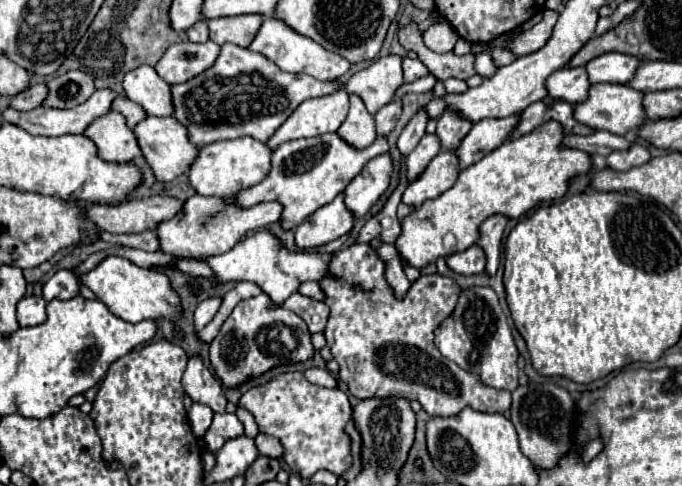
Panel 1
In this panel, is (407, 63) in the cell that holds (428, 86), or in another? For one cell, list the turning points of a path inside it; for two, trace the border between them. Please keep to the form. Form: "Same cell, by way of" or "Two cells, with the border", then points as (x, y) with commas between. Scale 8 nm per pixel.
Two cells, with the border (405, 83), (415, 82), (416, 80), (419, 80), (420, 78), (427, 76), (429, 73)

